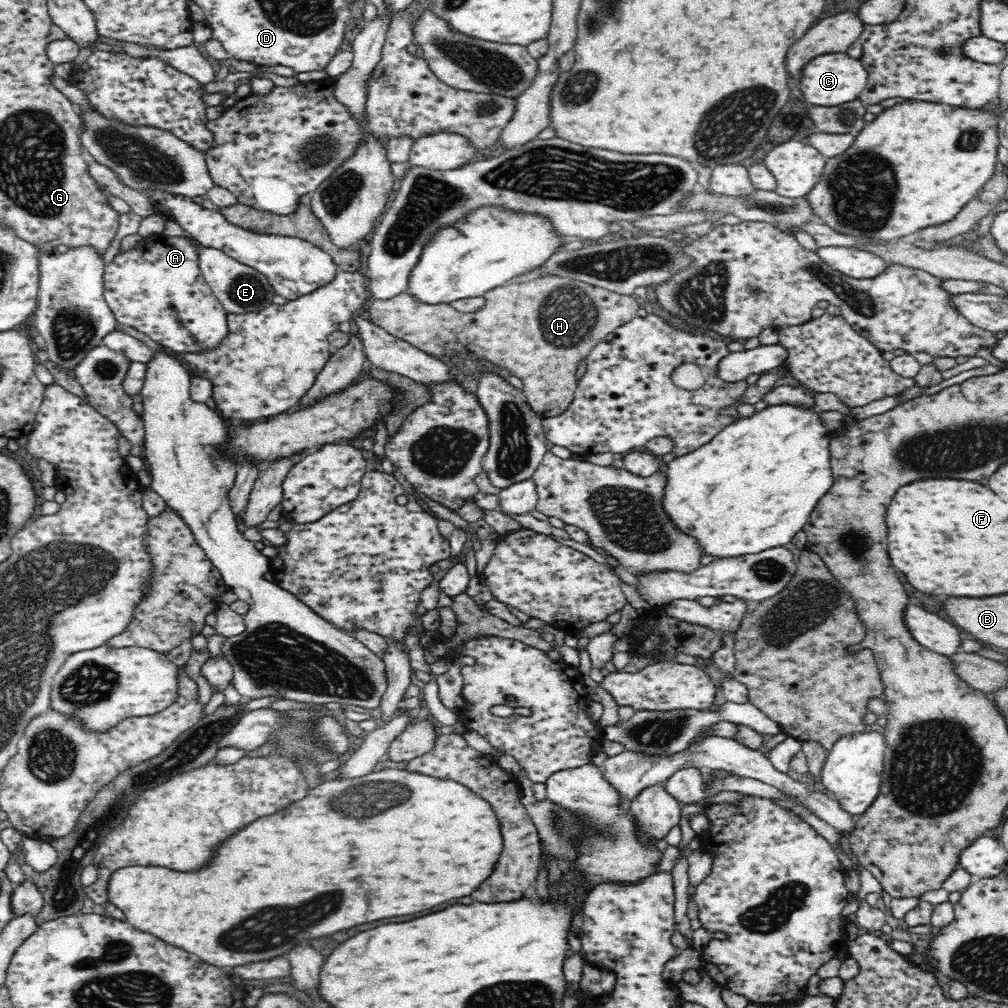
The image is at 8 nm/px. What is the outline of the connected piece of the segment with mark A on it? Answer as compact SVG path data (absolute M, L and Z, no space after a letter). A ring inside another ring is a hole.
M159 235L142 237L136 247L121 250L105 267L103 297L120 325L130 326L152 342L176 353L196 354L196 350L216 350L228 336L227 310L203 277L199 268L200 245L189 236Z

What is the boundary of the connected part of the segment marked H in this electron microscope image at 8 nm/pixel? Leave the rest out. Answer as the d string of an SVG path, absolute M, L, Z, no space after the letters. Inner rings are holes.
M548 273L524 281L507 283L484 294L484 305L472 314L462 314L451 304L430 305L416 301L412 293L404 291L387 301L374 300L368 308L370 321L387 333L409 342L412 346L435 354L470 354L474 360L490 360L492 364L512 370L522 380L521 391L530 408L542 418L562 414L573 402L577 389L576 366L582 358L602 342L615 328L636 317L642 304L636 296L623 296L608 289L596 288L584 281Z

